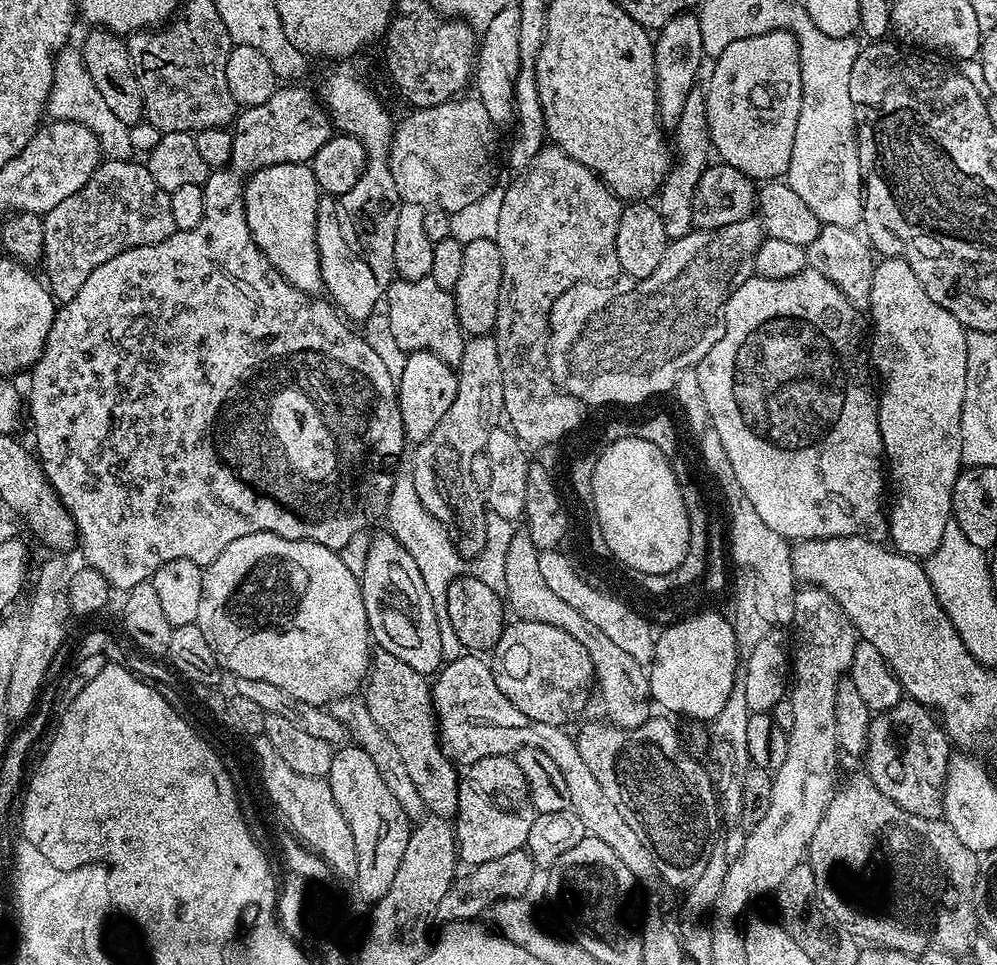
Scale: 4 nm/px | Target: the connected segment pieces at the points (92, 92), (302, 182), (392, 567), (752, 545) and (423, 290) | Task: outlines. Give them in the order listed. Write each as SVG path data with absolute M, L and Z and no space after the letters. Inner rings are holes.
M68 46L61 48L55 56L55 64L51 78L50 94L47 96L45 113L53 121L74 122L84 125L99 140L101 153L112 160L127 160L133 155L130 146L129 127L115 117L105 99L101 97L95 83L83 61L82 51L79 47Z
M272 164L268 168L260 168L252 173L244 186L242 201L242 220L248 224L254 242L260 252L272 263L277 274L287 284L293 284L299 292L320 294L324 292L324 279L318 258L316 242L316 217L321 215L320 199L322 193L308 164Z
M381 532L381 536L369 542L368 553L364 556L364 573L361 571L358 576L371 639L383 651L394 654L394 658L402 658L402 662L413 670L436 674L445 659L434 602L426 590L426 582L422 582L422 574L414 558L410 558L403 544L399 544L391 532Z
M708 430L699 437L699 440L700 456L704 459L704 464L708 467L709 474L716 479L716 484L720 487L720 492L724 495L725 502L728 503L726 516L729 521L732 519L732 538L730 534L731 559L733 561L736 559L744 567L744 570L759 578L762 586L768 591L768 597L772 600L772 605L776 611L776 620L779 623L786 624L786 626L791 625L792 615L794 614L794 594L798 587L798 581L792 570L792 551L789 541L778 534L774 534L774 530L770 530L770 526L766 526L766 522L762 522L762 518L758 518L758 510L754 510L754 506L750 506L750 498L746 498L746 494L734 474L734 466L730 466L730 458L726 458L726 449L722 447L722 438L718 438L716 432Z
M431 276L421 280L396 278L388 287L387 304L386 315L390 318L390 331L394 333L394 339L398 342L402 351L406 354L410 352L429 352L438 358L442 358L442 362L453 366L458 366L462 362L462 350L464 349L466 333L460 327L456 317L456 298L452 292L442 290L442 286L438 286L438 282L434 282Z

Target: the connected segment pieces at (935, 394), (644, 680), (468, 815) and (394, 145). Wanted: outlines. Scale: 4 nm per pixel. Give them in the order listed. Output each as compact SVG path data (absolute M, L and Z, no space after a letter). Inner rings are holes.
M901 255L889 256L881 259L876 264L874 282L870 285L870 306L866 309L866 312L867 315L872 315L872 324L870 320L870 364L875 371L876 368L880 371L878 426L880 427L882 446L884 447L883 459L887 463L888 460L892 463L890 466L887 465L886 476L890 481L890 492L896 495L892 500L892 508L890 504L886 512L886 536L887 539L892 539L890 541L891 547L903 556L927 558L934 554L934 550L938 550L942 540L942 533L950 523L952 491L954 490L954 482L958 478L962 467L960 463L962 458L962 418L960 415L966 398L966 338L968 332L964 325L958 322L958 318L954 318L954 314L950 314L950 310L942 310L942 306L938 306L938 302L934 302L930 298L930 294L926 294L926 290L922 290L922 282L918 282L914 270L910 270L910 266Z
M527 530L513 531L510 546L506 549L506 578L502 585L502 596L506 608L515 619L546 622L546 626L558 626L558 630L566 630L577 642L586 646L586 654L590 654L590 662L594 662L596 680L598 681L598 700L604 703L604 712L609 721L617 728L637 728L642 726L653 715L654 709L652 691L648 685L648 672L645 665L639 664L626 650L622 650L589 622L583 614L578 614L574 606L570 606L550 585L542 579L538 567L541 549L534 546ZM513 612L513 613L512 613Z
M511 755L482 758L467 765L458 790L458 806L454 817L456 850L461 865L475 866L502 858L502 854L519 852L537 818L530 790L518 762Z
M466 97L455 98L434 107L413 109L408 116L397 121L388 151L388 169L394 177L395 189L401 201L420 205L426 210L440 208L454 214L484 197L497 183L498 126L490 118L479 97Z

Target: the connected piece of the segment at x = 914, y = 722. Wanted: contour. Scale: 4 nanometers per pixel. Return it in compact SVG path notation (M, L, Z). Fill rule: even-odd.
M911 698L901 699L898 706L891 708L889 712L881 712L871 717L868 726L868 743L862 757L863 767L868 776L902 810L910 814L918 814L918 818L930 818L939 820L944 814L944 783L948 773L948 761L950 759L950 741L943 727L938 723L937 717L933 715L924 705Z

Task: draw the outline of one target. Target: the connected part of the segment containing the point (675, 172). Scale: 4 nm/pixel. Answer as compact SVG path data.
M695 88L686 98L685 109L682 110L678 126L672 132L672 136L674 136L674 138L672 137L672 146L675 150L674 161L671 163L656 196L659 218L662 220L662 226L665 227L669 241L677 240L693 231L694 190L697 189L698 179L705 172L712 156L713 147L709 138L709 120L706 118L704 93L703 89Z

